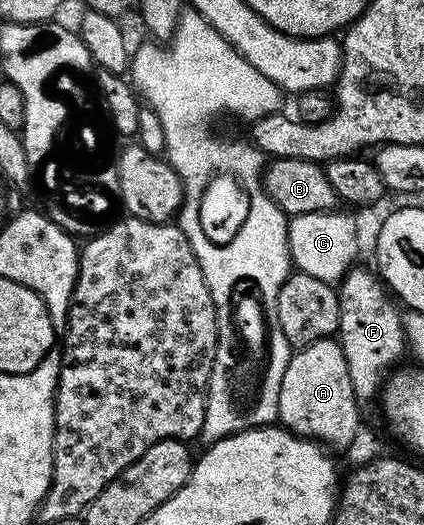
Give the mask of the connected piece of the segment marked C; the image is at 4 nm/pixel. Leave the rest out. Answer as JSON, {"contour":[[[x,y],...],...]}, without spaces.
{"contour":[[[340,210],[293,215],[287,225],[291,263],[299,273],[315,276],[330,285],[339,283],[355,265],[358,252],[358,226]]]}

